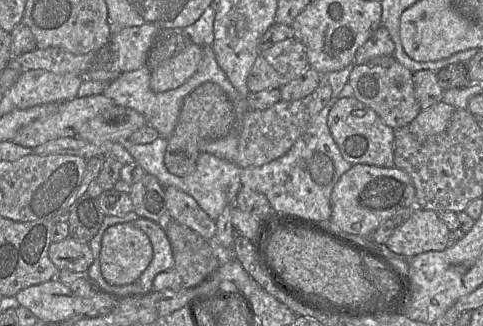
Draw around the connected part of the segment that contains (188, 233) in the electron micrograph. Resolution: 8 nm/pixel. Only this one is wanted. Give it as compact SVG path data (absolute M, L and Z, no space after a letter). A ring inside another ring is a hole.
M172 219L165 226L165 232L171 243L174 256L174 266L166 272L159 273L154 278L152 291L179 291L195 287L201 284L219 268L220 261L218 259L216 248L196 231Z

